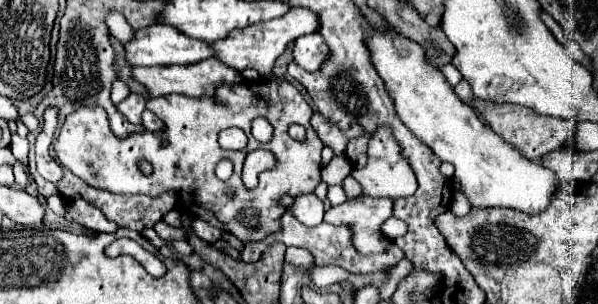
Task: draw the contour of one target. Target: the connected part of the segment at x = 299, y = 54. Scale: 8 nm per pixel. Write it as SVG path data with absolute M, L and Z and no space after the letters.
M317 32L305 34L297 38L293 44L293 62L305 68L307 72L319 70L327 56L329 56L329 48L325 46L325 40Z

